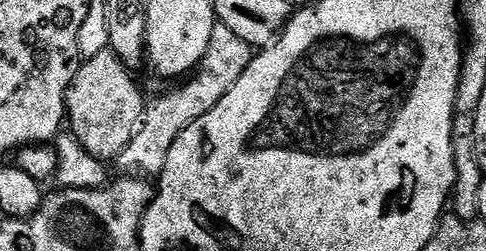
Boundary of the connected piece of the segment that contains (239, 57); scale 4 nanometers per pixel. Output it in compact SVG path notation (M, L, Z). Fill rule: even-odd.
M214 22L211 40L207 52L198 63L191 78L185 85L169 93L169 91L152 98L142 117L142 122L132 137L130 143L117 158L117 165L127 170L124 172L139 172L142 176L155 179L166 167L167 155L171 145L178 139L179 133L191 125L199 117L215 107L230 92L232 85L247 69L253 56L253 49L241 37L236 37L231 29L219 22Z

